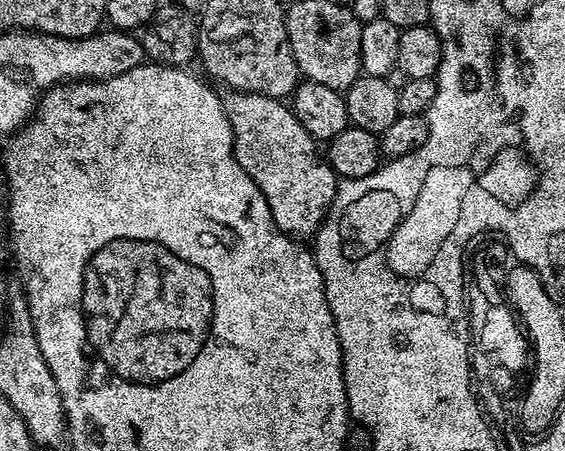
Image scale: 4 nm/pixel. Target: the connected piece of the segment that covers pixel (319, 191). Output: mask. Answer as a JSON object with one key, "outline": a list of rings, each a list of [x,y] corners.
{"outline":[[[228,90],[223,93],[224,113],[232,127],[232,153],[246,170],[246,174],[262,190],[266,202],[270,206],[270,214],[276,227],[293,238],[315,237],[316,231],[328,214],[328,207],[336,193],[338,177],[328,165],[327,159],[316,153],[317,141],[298,122],[291,107],[283,99],[274,96],[263,96],[257,92],[237,92]]]}

